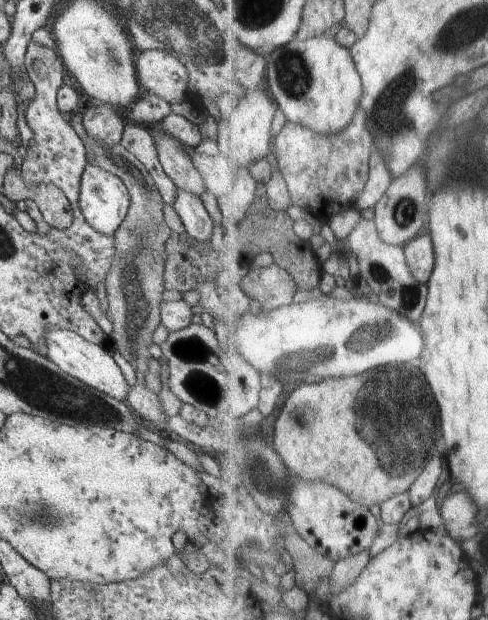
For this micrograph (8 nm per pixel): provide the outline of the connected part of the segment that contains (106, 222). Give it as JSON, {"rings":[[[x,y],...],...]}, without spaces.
{"rings":[[[88,164],[80,181],[80,208],[87,223],[102,234],[113,235],[126,220],[130,207],[130,195],[122,180],[98,165]]]}

